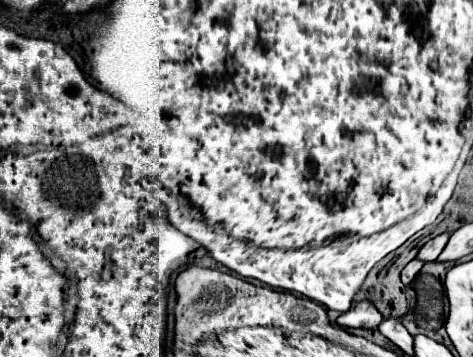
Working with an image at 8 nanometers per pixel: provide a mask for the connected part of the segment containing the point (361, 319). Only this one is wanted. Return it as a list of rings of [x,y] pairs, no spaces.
[[[361,301],[351,307],[351,311],[339,315],[337,323],[341,327],[353,327],[353,329],[377,329],[383,321],[383,315],[375,309],[371,301]]]

